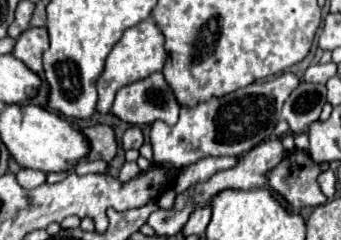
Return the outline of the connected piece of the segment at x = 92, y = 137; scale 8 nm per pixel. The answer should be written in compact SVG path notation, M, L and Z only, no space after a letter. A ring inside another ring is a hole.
M92 125L92 127L84 127L82 135L86 137L88 145L90 145L90 153L86 155L86 159L94 161L94 159L102 159L102 161L112 161L116 151L118 151L118 143L114 139L114 131L108 125Z

